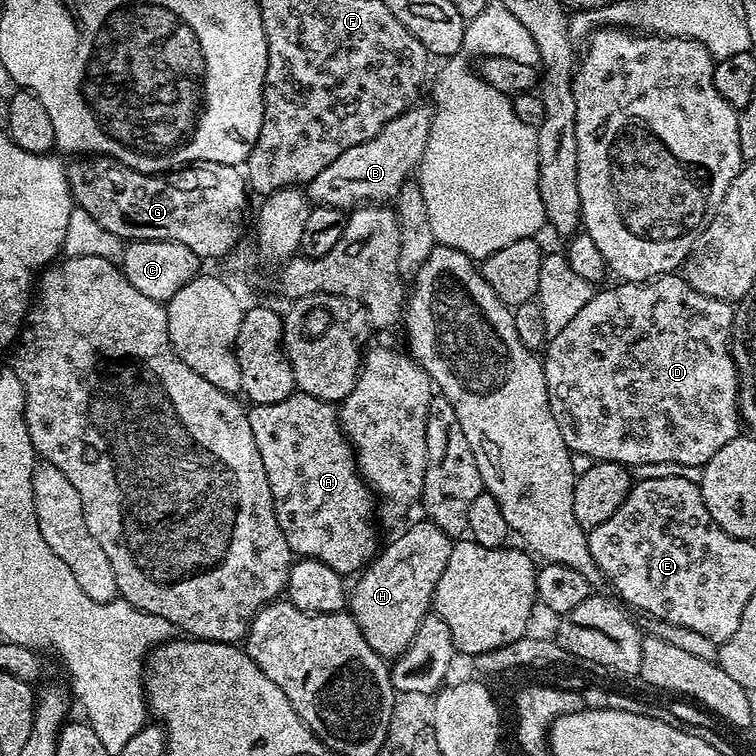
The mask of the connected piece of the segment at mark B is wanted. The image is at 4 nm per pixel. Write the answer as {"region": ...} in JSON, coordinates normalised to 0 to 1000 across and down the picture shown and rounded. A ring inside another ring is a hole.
{"region":[[[570,142],[538,143],[526,156],[511,161],[511,167],[495,183],[463,198],[447,204],[426,230],[405,245],[405,258],[414,271],[426,275],[466,278],[493,267],[513,267],[524,261],[530,245],[554,224],[556,210],[563,198],[571,160]]]}

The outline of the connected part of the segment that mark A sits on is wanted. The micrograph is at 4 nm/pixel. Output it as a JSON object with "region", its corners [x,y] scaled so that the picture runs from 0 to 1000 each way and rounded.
{"region":[[[393,516],[370,532],[335,534],[327,546],[341,601],[347,601],[347,616],[352,616],[352,632],[357,632],[362,680],[384,728],[405,741],[431,743],[437,754],[456,765],[464,763],[464,757],[475,758],[500,730],[497,693],[492,689],[495,652],[471,618],[471,599],[450,561],[446,541],[433,529]]]}

